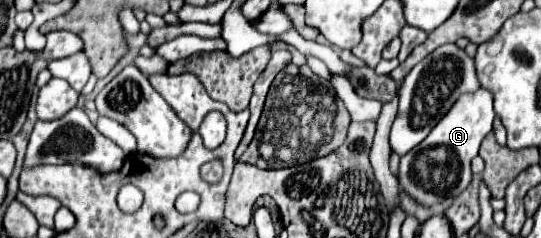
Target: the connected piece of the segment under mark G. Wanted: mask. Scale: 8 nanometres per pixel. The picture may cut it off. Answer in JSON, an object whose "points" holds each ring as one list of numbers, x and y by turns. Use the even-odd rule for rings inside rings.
{"points":[[480,86,472,94,462,94,454,102,454,106,446,112,446,118,442,118,434,126,434,130,426,136,426,142,410,150,410,154,402,156,400,178,398,178,402,190,426,206,434,202,442,202,444,198,458,196,470,184,470,178,472,178,470,160,478,154,484,136,492,130,494,118,496,118,496,112,492,106,490,90],[430,148,436,148,436,150,440,148,440,162,430,158,428,154],[424,156,426,156,426,162,424,162]]}

